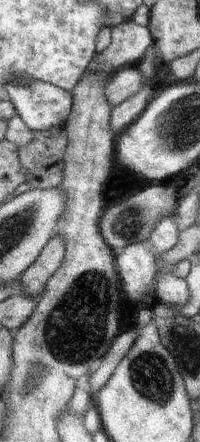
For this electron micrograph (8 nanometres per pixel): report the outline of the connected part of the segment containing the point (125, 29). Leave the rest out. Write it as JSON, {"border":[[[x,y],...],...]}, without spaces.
{"border":[[[132,19],[115,25],[111,33],[110,46],[96,54],[85,73],[103,71],[111,74],[120,68],[135,66],[145,55],[147,48],[154,46],[149,30],[137,26]]]}

